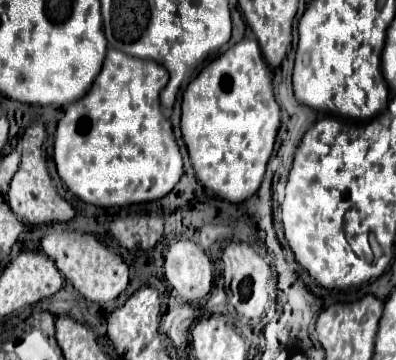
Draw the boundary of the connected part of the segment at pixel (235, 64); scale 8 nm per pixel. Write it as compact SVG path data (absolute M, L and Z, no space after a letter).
M244 39L230 47L226 53L208 63L184 89L182 95L182 121L180 131L186 143L196 179L220 199L230 203L242 203L252 197L264 177L266 163L274 149L276 133L280 127L280 107L272 93L272 71L266 65L260 47L254 39Z

